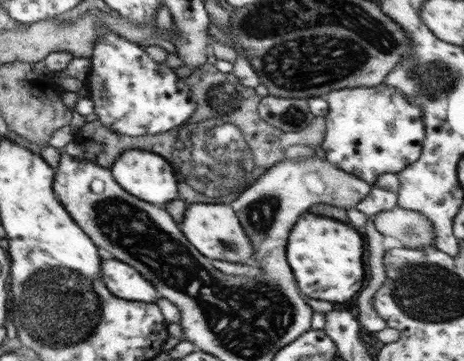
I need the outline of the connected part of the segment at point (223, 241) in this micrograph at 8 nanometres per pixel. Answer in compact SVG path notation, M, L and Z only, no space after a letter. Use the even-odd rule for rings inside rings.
M195 203L195 205L188 205L183 212L181 233L206 261L221 259L221 261L228 261L229 263L256 265L256 263L253 263L250 241L243 233L242 225L233 213L229 203L221 205Z

